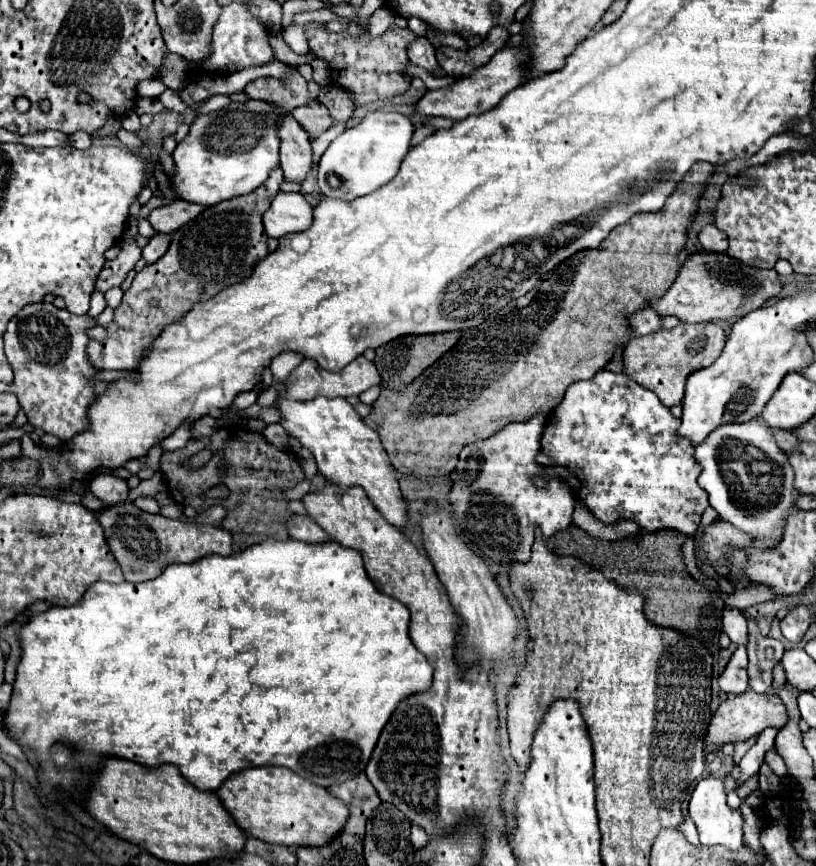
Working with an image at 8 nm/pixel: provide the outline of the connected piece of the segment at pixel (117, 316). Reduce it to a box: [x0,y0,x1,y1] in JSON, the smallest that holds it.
[86,166,284,370]

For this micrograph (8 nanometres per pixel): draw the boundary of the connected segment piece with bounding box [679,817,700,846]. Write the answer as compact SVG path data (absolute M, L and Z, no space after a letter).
M689 817L684 819L682 824L680 824L679 829L682 831L684 836L686 836L686 838L692 842L692 844L700 846L700 842L698 842L698 832L696 826Z

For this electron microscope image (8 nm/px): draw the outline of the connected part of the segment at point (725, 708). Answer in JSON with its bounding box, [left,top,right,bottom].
[706,690,788,752]

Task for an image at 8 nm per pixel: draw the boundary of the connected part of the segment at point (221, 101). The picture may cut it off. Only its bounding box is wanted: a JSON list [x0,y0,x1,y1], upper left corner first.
[198,96,230,114]

